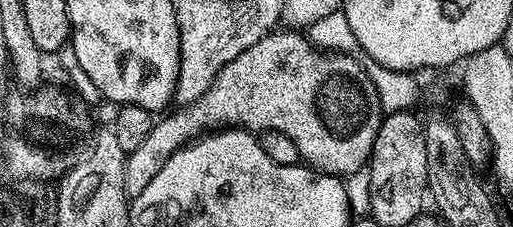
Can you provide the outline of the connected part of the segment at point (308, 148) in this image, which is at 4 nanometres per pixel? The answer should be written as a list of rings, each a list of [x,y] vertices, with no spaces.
[[[269,32],[261,40],[257,40],[257,44],[253,44],[249,48],[245,48],[245,52],[241,52],[241,56],[237,56],[237,60],[229,60],[229,64],[225,64],[225,68],[221,68],[213,80],[213,84],[209,84],[209,88],[205,88],[205,92],[197,99],[196,102],[190,102],[187,106],[179,106],[176,114],[169,118],[159,118],[155,126],[149,132],[149,136],[145,136],[145,141],[137,148],[133,148],[133,152],[126,155],[123,164],[123,191],[127,194],[128,199],[141,196],[141,191],[149,184],[149,180],[153,180],[153,176],[157,176],[157,172],[161,172],[161,164],[165,164],[165,160],[169,160],[169,156],[173,156],[173,152],[177,152],[181,147],[187,145],[196,136],[202,135],[204,132],[210,131],[212,128],[235,128],[239,127],[252,132],[262,132],[264,130],[272,130],[273,132],[281,132],[284,136],[289,136],[289,140],[293,140],[293,144],[297,144],[297,152],[300,159],[306,165],[310,166],[316,172],[325,174],[333,174],[336,176],[346,176],[364,169],[368,165],[371,149],[373,148],[373,140],[377,140],[377,132],[381,128],[385,117],[385,111],[379,102],[379,93],[375,87],[375,81],[371,79],[368,67],[363,67],[357,59],[351,58],[347,52],[324,52],[315,46],[310,37],[301,35],[299,32],[287,32],[291,34],[279,34],[280,32]]]

